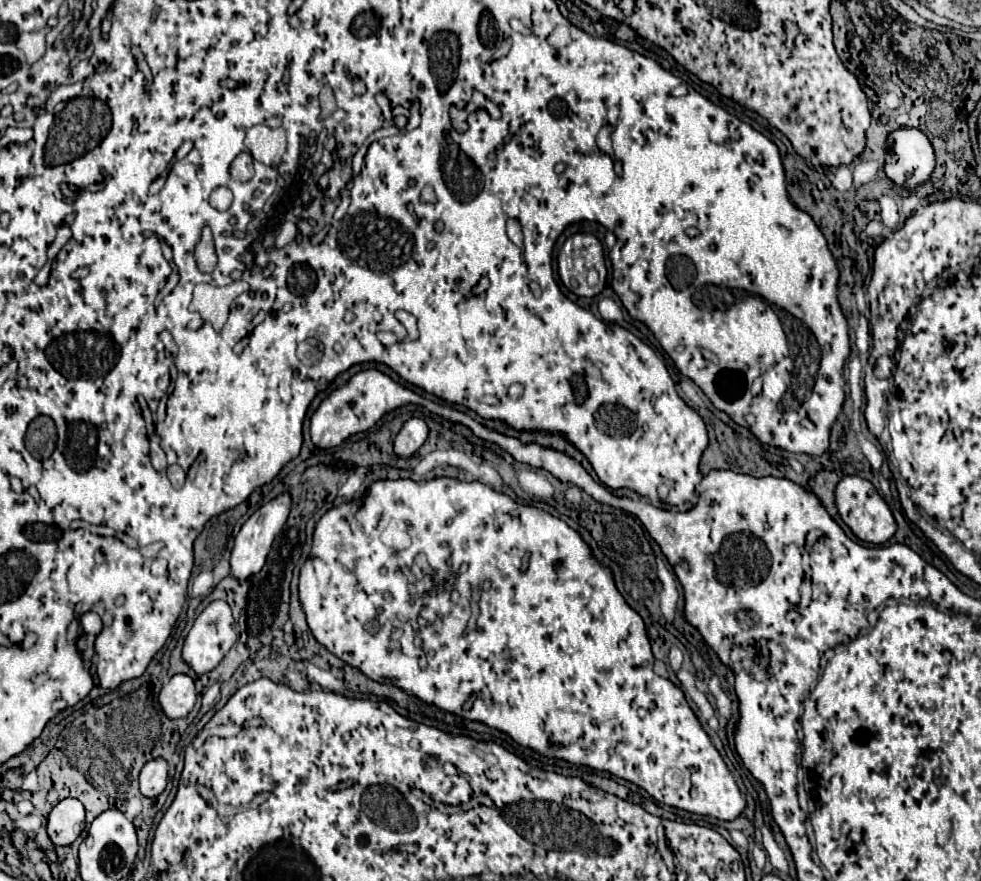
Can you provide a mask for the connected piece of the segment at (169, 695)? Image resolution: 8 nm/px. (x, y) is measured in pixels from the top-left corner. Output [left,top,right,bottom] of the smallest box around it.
[159,673,195,719]

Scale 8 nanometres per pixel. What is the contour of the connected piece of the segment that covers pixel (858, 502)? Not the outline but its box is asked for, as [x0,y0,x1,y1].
[835,475,897,545]

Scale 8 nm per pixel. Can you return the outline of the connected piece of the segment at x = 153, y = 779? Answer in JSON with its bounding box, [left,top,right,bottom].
[139,759,167,797]

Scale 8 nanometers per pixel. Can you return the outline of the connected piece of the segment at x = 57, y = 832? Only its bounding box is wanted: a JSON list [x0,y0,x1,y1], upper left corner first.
[49,799,85,845]

